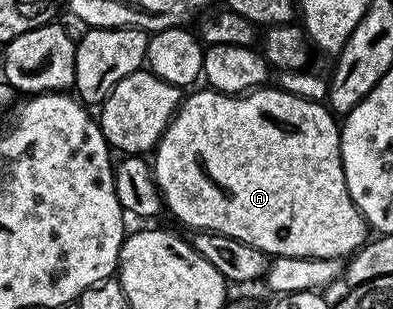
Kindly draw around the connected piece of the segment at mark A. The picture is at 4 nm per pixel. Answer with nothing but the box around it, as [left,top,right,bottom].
[151,86,371,260]

